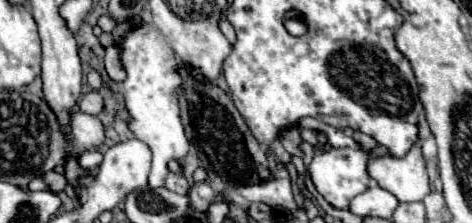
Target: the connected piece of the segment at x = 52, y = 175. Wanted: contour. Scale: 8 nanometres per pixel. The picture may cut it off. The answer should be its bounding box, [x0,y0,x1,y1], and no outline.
[42,170,66,194]

